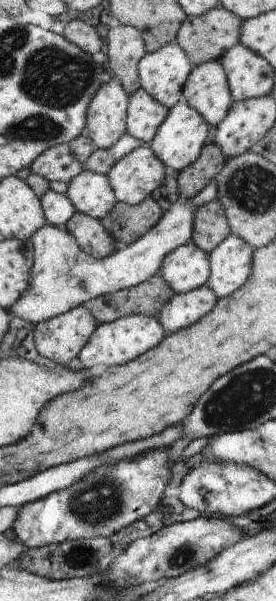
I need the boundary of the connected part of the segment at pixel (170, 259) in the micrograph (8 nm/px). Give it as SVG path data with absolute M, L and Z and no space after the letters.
M189 240L166 255L159 273L175 293L189 293L207 283L209 256Z

